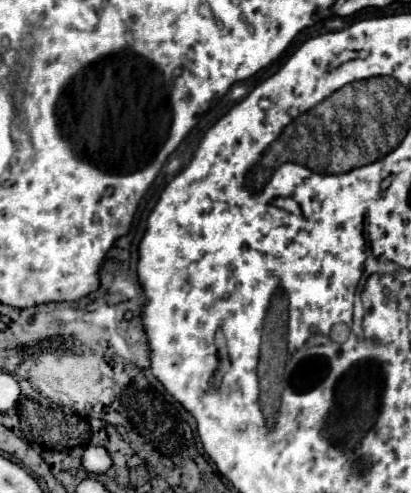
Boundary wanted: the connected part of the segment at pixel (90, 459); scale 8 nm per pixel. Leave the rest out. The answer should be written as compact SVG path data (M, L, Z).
M87 446L83 456L83 466L89 474L103 474L109 470L113 460L109 458L109 452L103 446Z

